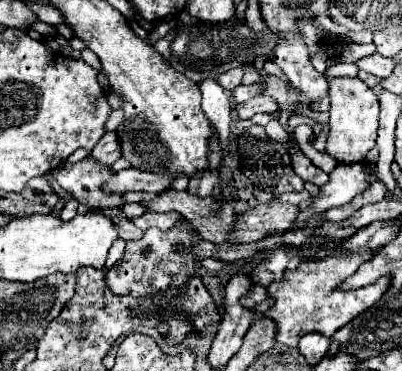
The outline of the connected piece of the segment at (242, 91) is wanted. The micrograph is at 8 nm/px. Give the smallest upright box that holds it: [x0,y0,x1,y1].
[230,86,258,104]

